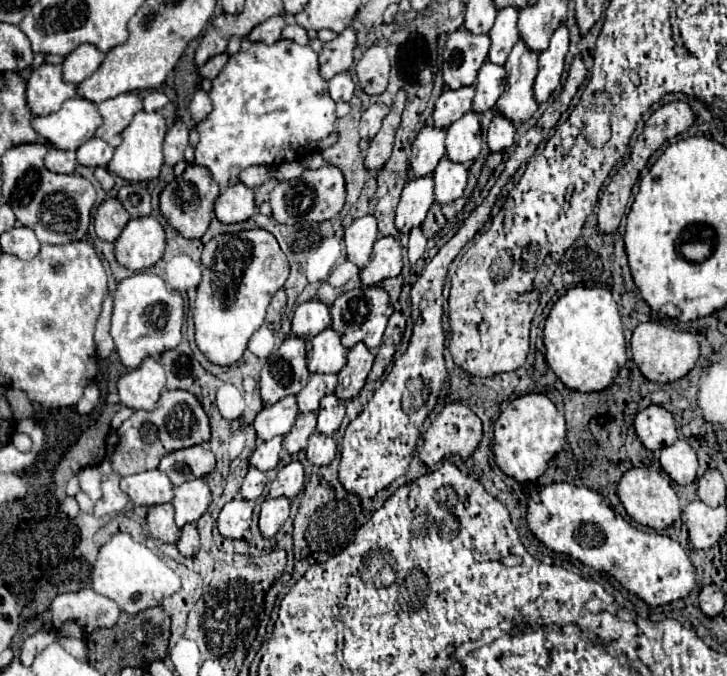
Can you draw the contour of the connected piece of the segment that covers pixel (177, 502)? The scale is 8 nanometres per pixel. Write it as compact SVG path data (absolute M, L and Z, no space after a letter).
M202 479L186 481L174 487L174 509L176 509L176 525L184 527L186 523L196 523L208 509L212 501L210 487Z

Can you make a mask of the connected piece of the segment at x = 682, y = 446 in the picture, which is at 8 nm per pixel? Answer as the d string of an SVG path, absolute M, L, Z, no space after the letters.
M678 439L670 447L662 449L660 465L678 485L690 485L692 481L696 481L696 471L698 471L696 451L684 439Z

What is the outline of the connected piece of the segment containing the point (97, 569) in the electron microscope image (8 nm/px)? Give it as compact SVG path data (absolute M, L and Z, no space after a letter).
M118 533L100 547L92 571L92 589L116 601L122 611L136 615L148 607L160 605L164 597L176 593L180 589L180 577L144 543L134 541L128 533Z

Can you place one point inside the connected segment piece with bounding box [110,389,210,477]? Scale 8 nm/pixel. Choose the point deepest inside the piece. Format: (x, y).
(179, 421)

